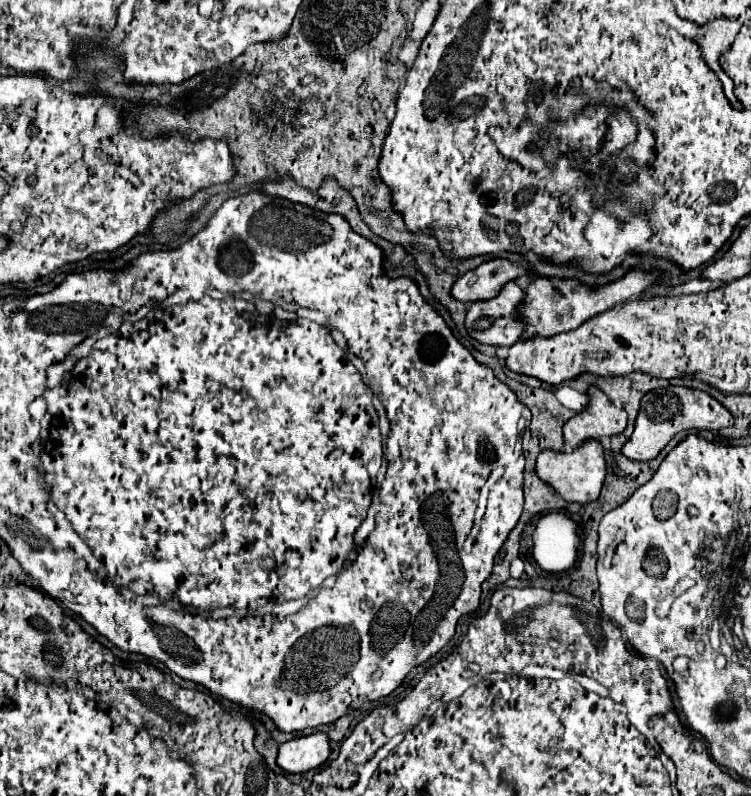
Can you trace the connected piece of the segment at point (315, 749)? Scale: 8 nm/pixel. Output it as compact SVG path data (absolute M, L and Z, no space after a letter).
M313 732L307 736L297 736L279 746L277 766L285 772L299 774L319 768L327 762L331 754L329 736L325 732Z

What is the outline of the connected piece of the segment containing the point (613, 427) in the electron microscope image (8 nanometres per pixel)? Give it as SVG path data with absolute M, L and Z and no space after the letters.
M591 386L587 390L587 396L589 396L587 408L577 412L563 426L565 442L573 448L587 438L621 434L627 426L625 410L615 408L613 402L607 398L607 394L601 392L597 386Z

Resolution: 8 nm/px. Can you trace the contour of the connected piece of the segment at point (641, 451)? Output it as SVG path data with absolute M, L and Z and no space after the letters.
M687 386L657 388L641 398L635 430L631 438L623 444L621 454L637 462L653 460L665 448L665 444L681 430L721 430L731 424L733 424L733 414L725 406L721 406L715 398L711 398L701 390L693 390Z

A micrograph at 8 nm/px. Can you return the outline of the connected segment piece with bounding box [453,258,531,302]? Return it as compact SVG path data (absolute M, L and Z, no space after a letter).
M493 258L489 262L483 262L475 270L463 274L453 284L453 296L461 302L489 300L497 296L507 282L527 276L529 272L531 270L525 260L511 262L507 258Z

